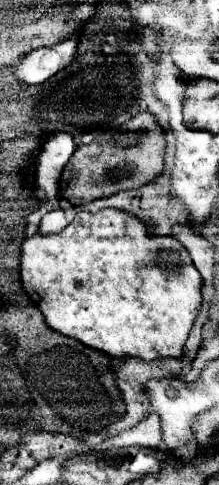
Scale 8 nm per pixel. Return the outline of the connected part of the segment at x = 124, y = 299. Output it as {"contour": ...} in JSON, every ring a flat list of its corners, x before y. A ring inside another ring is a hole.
{"contour":[[104,208,98,212,76,212,74,220,60,232,60,234,34,234,30,238,24,240,22,244,22,264,20,264,20,276,22,276,22,286,26,290,26,294,32,298,32,302,42,310,46,324,70,338,76,338,80,342,84,342,86,346,100,350,112,358,140,358,140,360,156,360,156,358,182,358,184,354,184,344,186,338,192,330,192,324,200,312,202,306,202,276,196,270,188,250,170,236,152,236,146,230,146,224,142,220,138,220,134,214,124,212,124,210,116,210,116,208]]}

